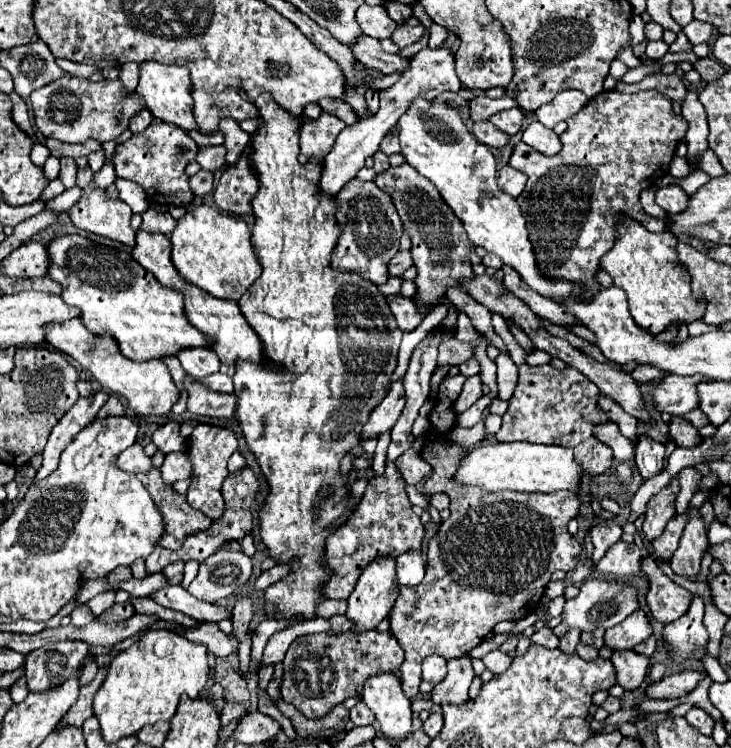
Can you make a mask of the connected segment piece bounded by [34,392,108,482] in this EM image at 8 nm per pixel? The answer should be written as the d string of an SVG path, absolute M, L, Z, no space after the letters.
M98 392L90 400L80 398L60 418L60 422L54 426L54 430L48 438L48 444L44 448L44 460L34 476L34 482L40 482L42 478L46 478L50 472L54 472L58 468L58 460L60 460L60 454L64 452L64 446L68 446L68 442L72 442L72 438L76 438L76 434L80 430L84 430L84 426L92 424L92 420L96 418L98 410L104 406L106 400L108 400L108 394L104 394L104 392Z

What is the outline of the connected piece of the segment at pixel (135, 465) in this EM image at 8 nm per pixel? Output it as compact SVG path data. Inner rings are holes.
M134 444L132 448L126 448L124 452L120 452L120 456L116 458L116 466L124 472L148 472L152 468L150 458L144 454L144 448L140 444Z

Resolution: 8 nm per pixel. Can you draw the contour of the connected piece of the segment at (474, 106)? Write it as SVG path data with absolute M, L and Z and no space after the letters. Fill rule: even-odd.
M482 94L482 96L478 96L478 98L474 98L474 100L470 102L470 106L468 106L468 116L470 116L472 122L488 120L492 114L496 114L496 112L500 112L500 110L506 110L506 108L512 108L512 106L516 106L516 104L518 104L518 102L514 102L514 98L510 98L510 96L504 96L504 98L500 98L500 100L492 100L492 98L488 98L486 94Z

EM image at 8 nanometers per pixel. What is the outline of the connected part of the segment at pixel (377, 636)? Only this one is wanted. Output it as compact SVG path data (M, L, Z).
M370 630L366 634L342 632L336 636L306 634L306 636L296 638L290 644L290 648L282 660L282 664L284 664L284 676L282 676L282 686L280 686L282 698L286 702L292 702L304 716L318 718L318 716L328 714L334 706L338 706L346 698L358 698L360 690L364 688L364 682L368 678L382 674L382 672L398 672L402 660L404 660L404 652L390 632L376 632L376 630Z

